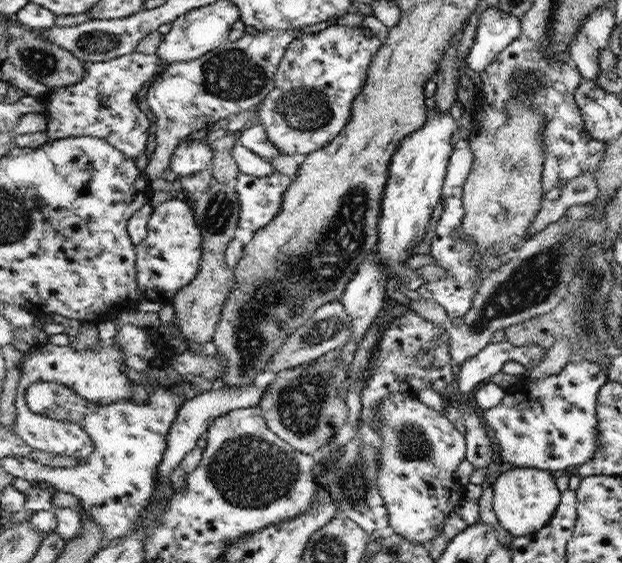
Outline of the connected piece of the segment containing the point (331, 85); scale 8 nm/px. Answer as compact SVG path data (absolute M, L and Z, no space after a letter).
M336 23L319 32L295 38L285 50L284 59L276 72L273 91L257 106L259 116L254 123L265 129L269 142L286 156L305 157L327 146L340 135L352 119L353 103L357 96L363 93L368 80L369 66L382 45L378 37L366 33L361 27L351 28Z

